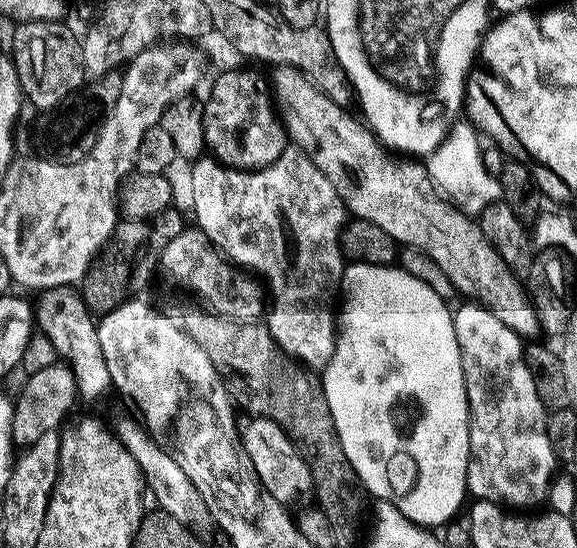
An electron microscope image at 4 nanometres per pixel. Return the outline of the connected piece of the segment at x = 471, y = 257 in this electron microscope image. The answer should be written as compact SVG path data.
M282 67L276 73L275 102L283 115L283 125L288 137L302 150L308 152L313 163L323 172L323 176L331 180L335 192L341 195L342 202L347 204L348 213L353 218L366 218L369 222L379 224L379 228L390 234L394 242L414 250L422 250L427 256L431 256L431 260L435 260L435 264L439 264L439 268L443 268L443 272L447 272L447 276L453 281L454 291L461 293L462 290L465 296L476 298L482 305L494 310L504 323L521 335L522 339L532 339L538 329L537 317L533 314L532 306L527 304L526 291L519 288L518 275L502 266L501 259L493 253L493 245L485 241L476 225L469 226L468 217L462 216L455 208L445 210L444 201L437 202L439 194L431 185L428 171L425 168L413 170L409 164L388 162L381 155L382 149L375 145L374 139L365 138L364 134L357 130L356 124L349 122L347 115L341 114L342 107L335 104L324 89L318 88L300 73L294 72L292 67Z

